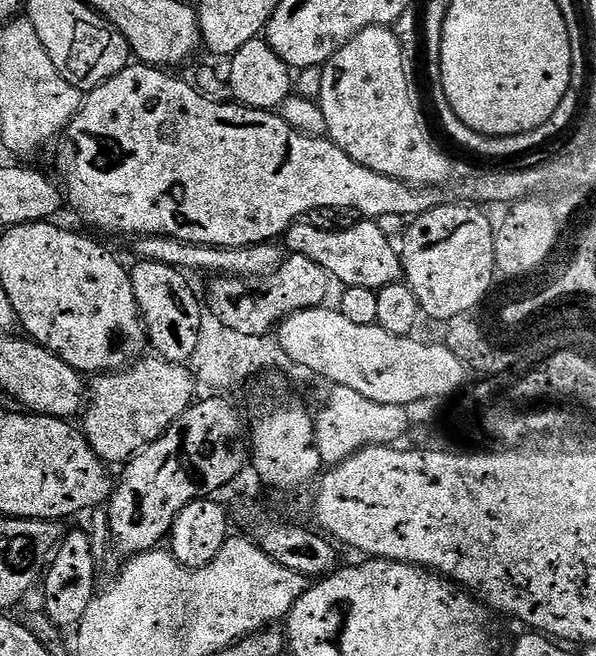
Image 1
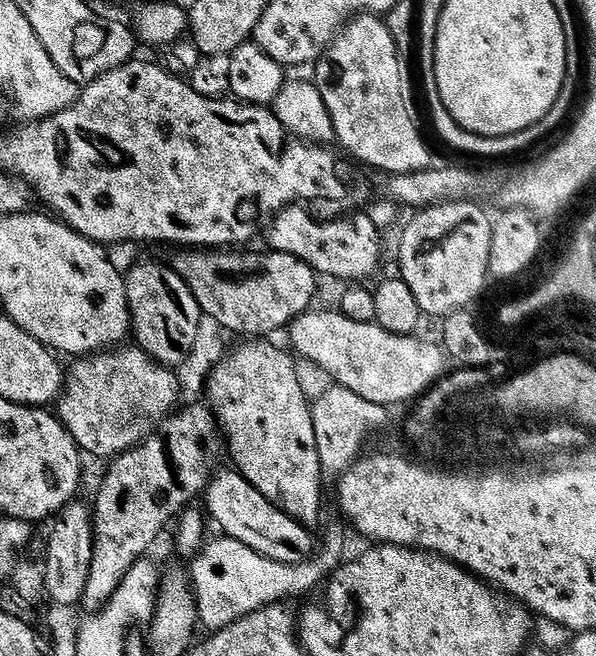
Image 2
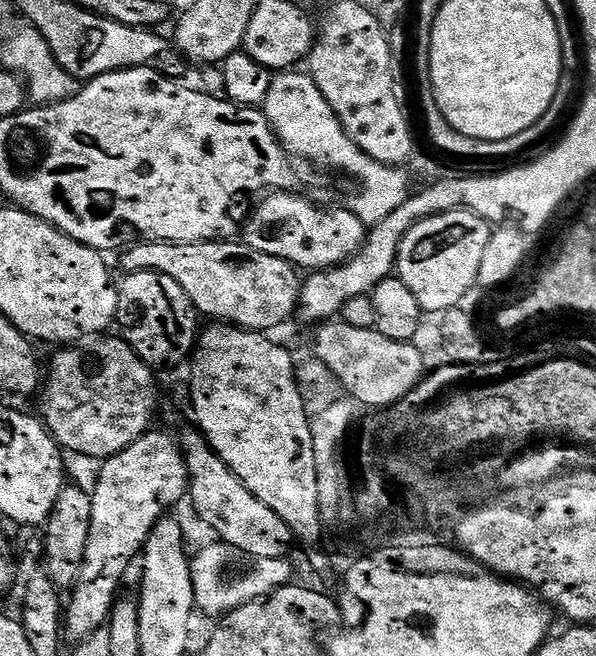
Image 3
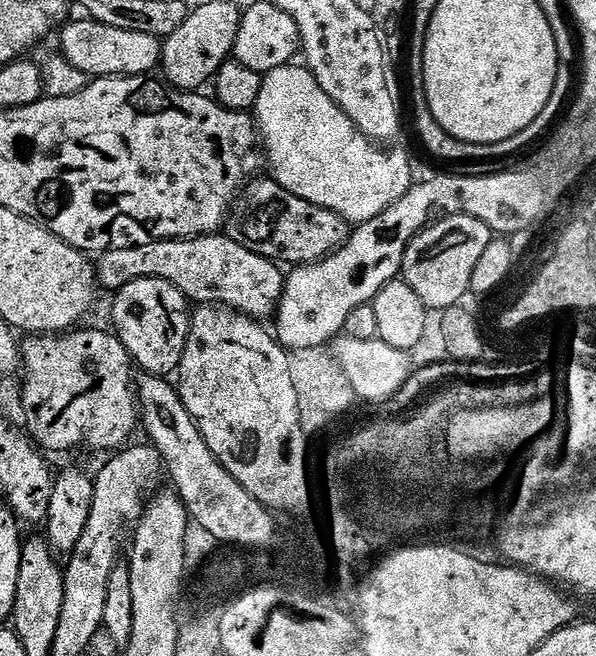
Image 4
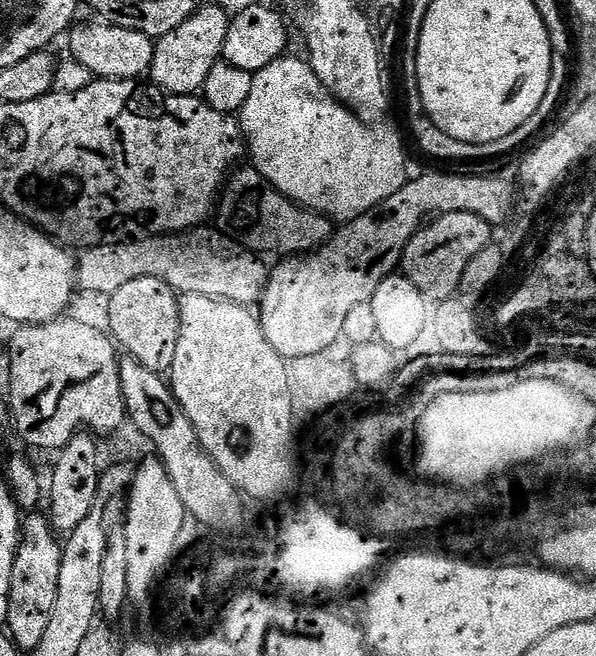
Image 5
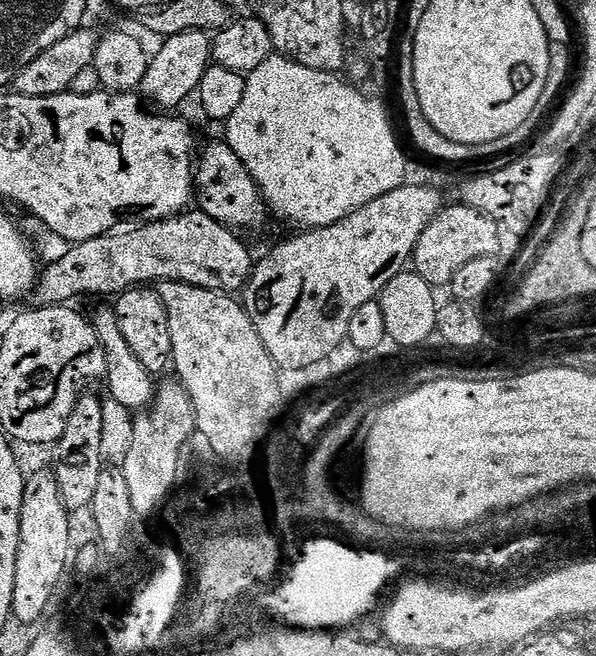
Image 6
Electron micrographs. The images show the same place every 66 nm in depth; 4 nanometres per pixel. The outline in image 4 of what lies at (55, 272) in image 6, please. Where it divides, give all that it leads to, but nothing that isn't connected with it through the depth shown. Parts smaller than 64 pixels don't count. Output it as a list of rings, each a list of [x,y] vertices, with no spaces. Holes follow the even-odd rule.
[[[205,234],[187,240],[150,240],[138,246],[114,246],[99,255],[97,281],[117,292],[130,281],[158,277],[182,290],[185,297],[199,305],[225,306],[251,319],[273,317],[284,291],[285,275],[275,261],[262,258],[239,246],[224,234]]]

